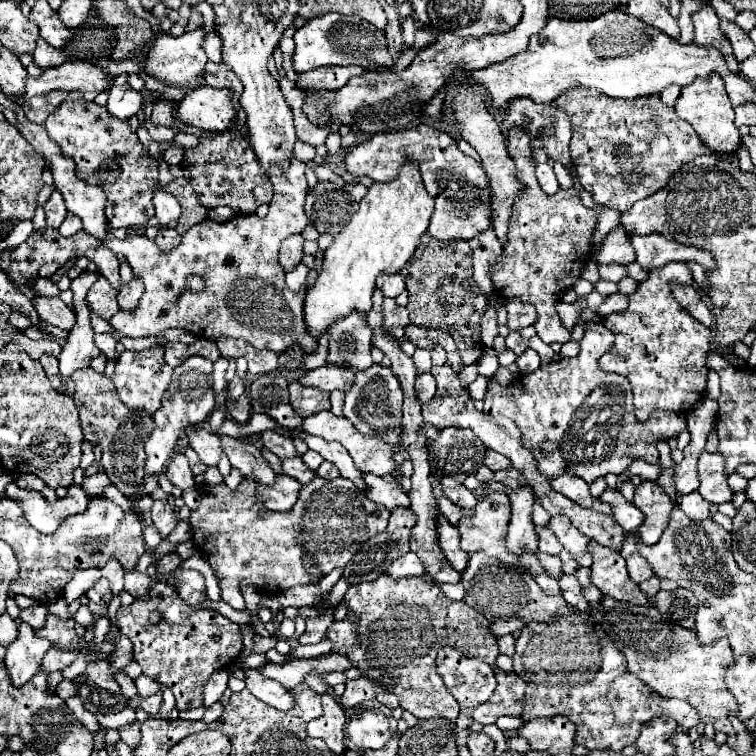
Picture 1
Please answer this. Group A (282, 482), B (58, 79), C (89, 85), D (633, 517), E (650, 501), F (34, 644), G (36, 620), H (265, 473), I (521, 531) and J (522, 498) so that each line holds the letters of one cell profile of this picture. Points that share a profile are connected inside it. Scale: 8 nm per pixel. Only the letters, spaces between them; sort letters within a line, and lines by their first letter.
A
B C
D
E
F
G
H
I J

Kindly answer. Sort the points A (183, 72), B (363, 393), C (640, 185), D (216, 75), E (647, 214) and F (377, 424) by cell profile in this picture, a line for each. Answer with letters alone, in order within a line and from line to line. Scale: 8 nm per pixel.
A
B F
C
D
E

